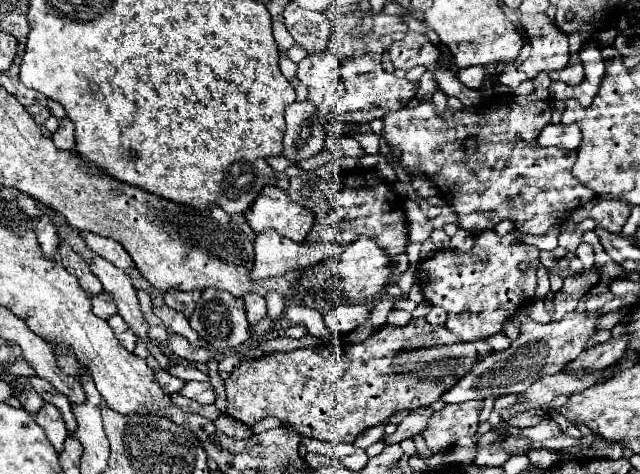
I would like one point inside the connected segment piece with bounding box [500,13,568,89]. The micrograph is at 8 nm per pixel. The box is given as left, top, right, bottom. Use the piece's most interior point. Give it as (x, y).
(549, 45)

